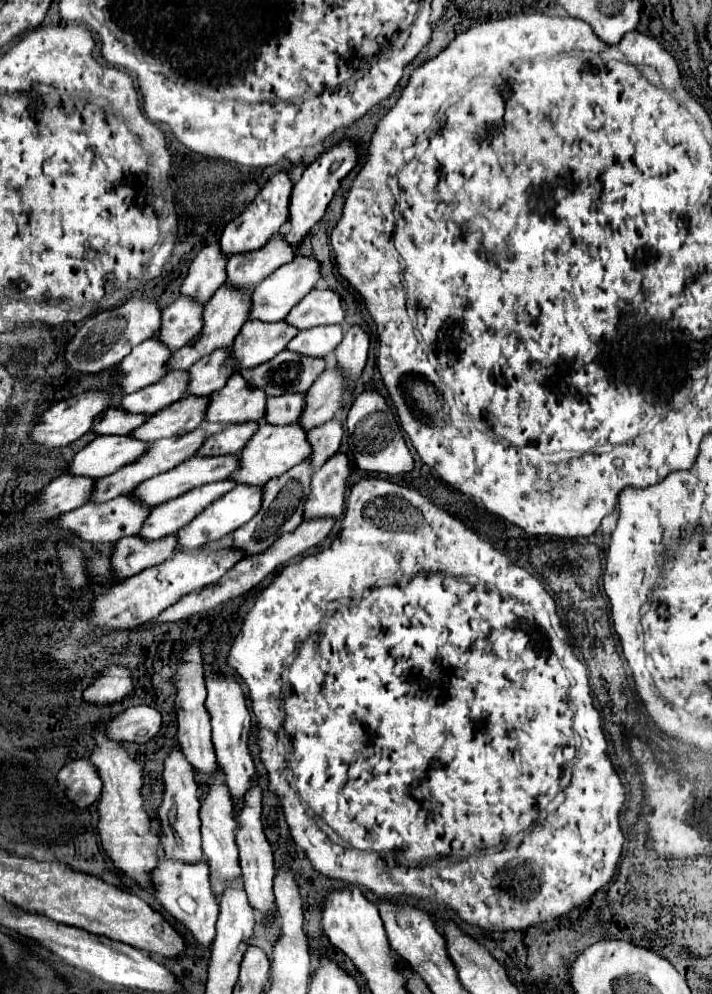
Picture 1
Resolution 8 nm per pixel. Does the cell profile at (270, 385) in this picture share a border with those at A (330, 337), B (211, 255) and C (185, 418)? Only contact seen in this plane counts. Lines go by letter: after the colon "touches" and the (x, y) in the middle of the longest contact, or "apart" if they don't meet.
A: touches (303, 355)
B: apart
C: apart

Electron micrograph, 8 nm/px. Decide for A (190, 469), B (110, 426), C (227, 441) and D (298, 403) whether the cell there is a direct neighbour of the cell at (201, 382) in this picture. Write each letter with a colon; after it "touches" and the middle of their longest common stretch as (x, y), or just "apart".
A: apart
B: apart
C: apart
D: apart

